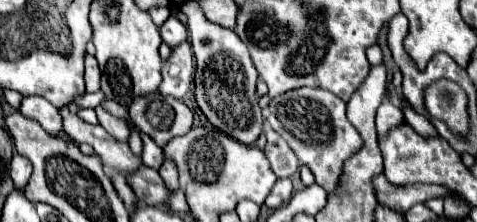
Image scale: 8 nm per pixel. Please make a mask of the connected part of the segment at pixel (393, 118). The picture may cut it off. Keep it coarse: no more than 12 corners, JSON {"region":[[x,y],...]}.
{"region":[[384,101],[376,115],[378,135],[404,121],[398,107]]}

